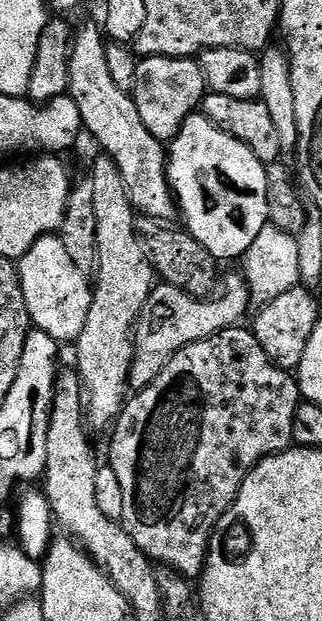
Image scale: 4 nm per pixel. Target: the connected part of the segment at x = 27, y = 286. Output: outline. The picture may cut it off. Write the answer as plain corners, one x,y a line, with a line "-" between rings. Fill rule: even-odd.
41,237
21,257
16,268
33,328
52,335
52,339
59,343
77,342
80,331
84,331
84,319
88,319
88,307
92,307
92,285
87,274
72,263
61,237

